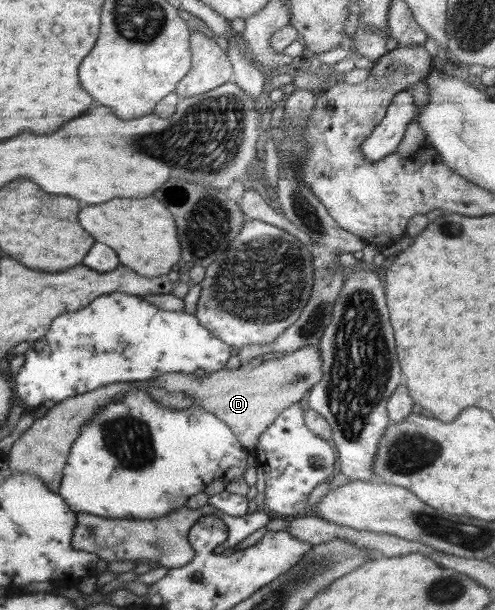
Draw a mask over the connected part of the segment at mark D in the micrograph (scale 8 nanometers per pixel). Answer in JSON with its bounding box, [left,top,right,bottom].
[145,347,322,448]

